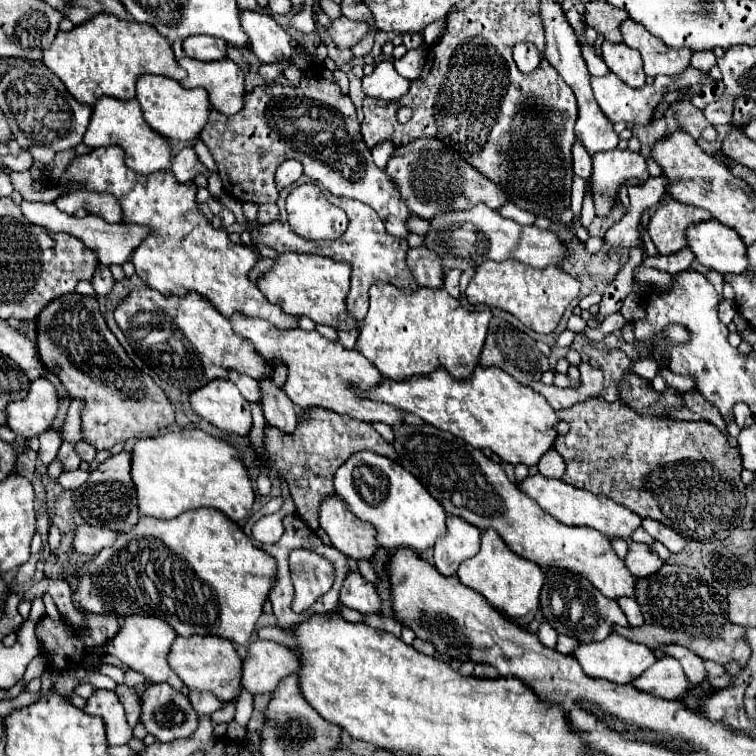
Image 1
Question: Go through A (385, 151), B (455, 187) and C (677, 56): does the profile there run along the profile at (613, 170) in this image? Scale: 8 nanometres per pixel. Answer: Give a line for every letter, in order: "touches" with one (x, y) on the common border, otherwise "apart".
A: apart
B: apart
C: apart

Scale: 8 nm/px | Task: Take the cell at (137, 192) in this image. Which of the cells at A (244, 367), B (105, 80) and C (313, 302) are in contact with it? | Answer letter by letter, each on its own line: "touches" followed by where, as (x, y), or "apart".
A: touches (191, 292)
B: apart
C: touches (274, 303)

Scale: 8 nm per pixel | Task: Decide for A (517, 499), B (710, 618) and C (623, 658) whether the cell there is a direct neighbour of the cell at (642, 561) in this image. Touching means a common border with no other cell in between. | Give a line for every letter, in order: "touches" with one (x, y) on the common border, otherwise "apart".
A: touches (629, 569)
B: touches (654, 573)
C: apart

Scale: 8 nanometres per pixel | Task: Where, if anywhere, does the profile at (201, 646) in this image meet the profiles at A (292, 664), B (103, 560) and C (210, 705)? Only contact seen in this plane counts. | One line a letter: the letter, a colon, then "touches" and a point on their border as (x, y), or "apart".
A: touches (241, 675)
B: touches (208, 635)
C: touches (210, 691)

